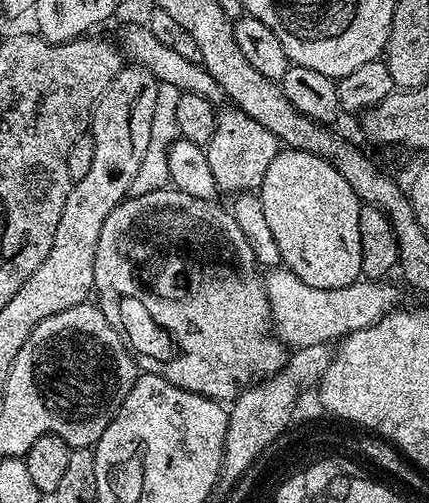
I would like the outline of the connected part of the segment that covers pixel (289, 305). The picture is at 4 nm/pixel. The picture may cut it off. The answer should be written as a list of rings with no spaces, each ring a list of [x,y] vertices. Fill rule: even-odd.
[[[270,268],[265,271],[266,295],[270,301],[270,316],[277,341],[290,348],[300,346],[337,343],[352,332],[367,330],[399,305],[398,290],[386,280],[359,280],[344,288],[312,288],[285,268]]]

